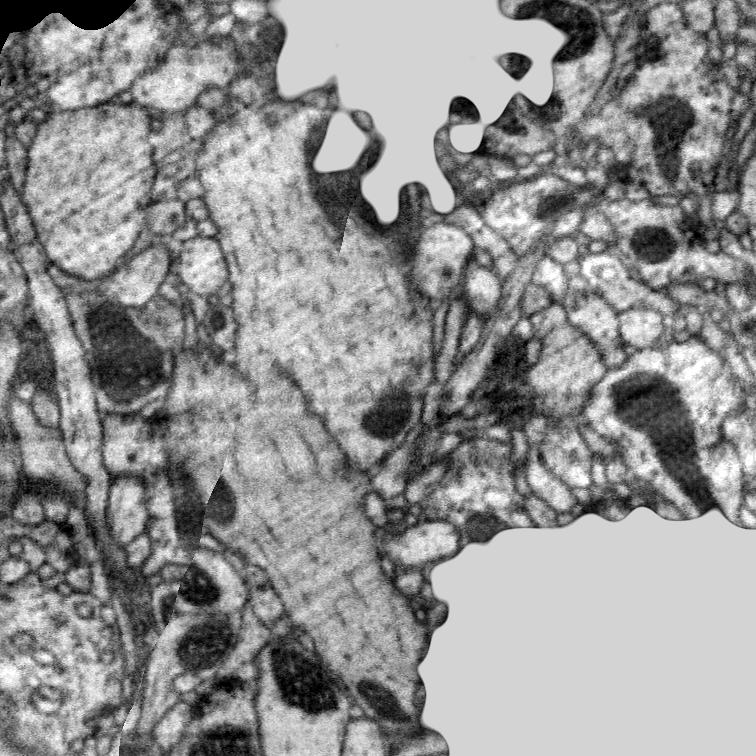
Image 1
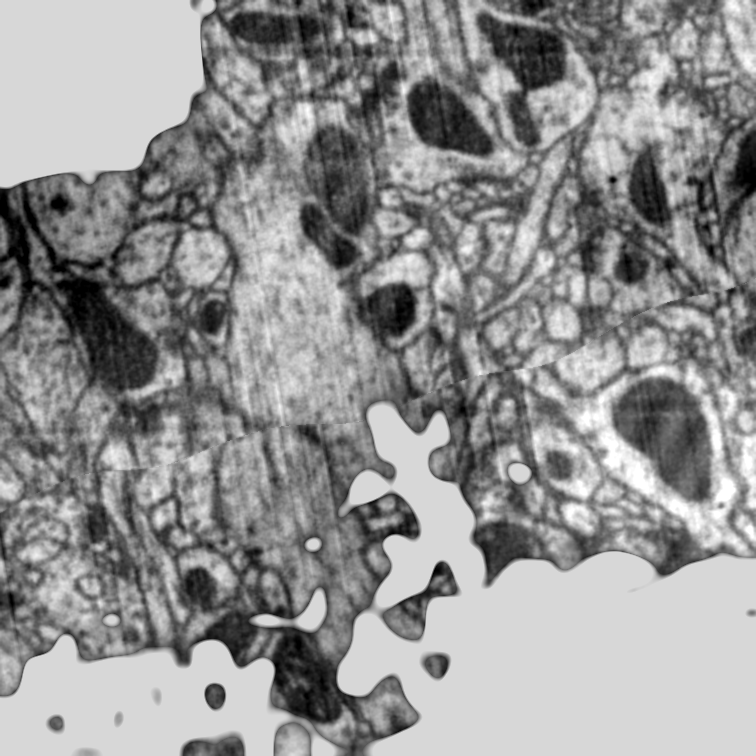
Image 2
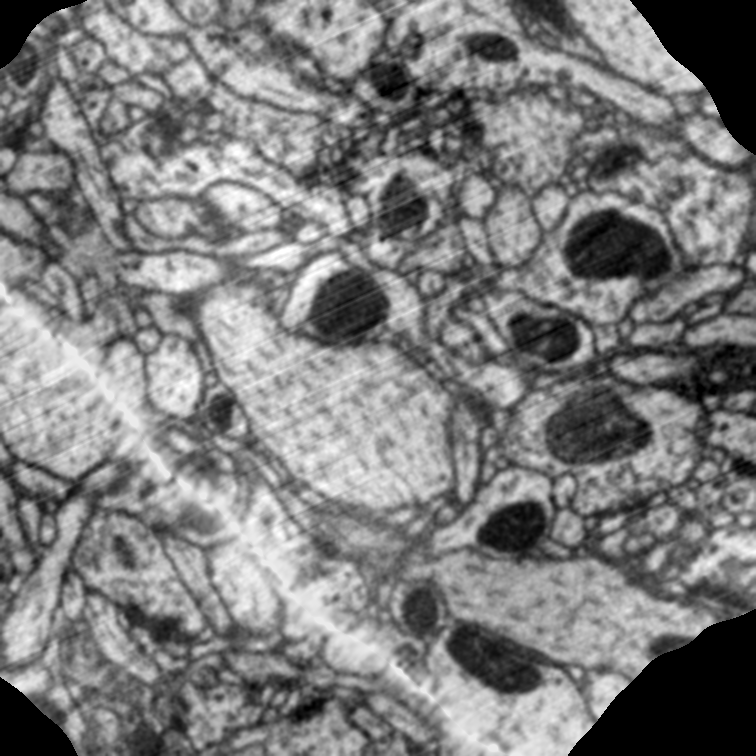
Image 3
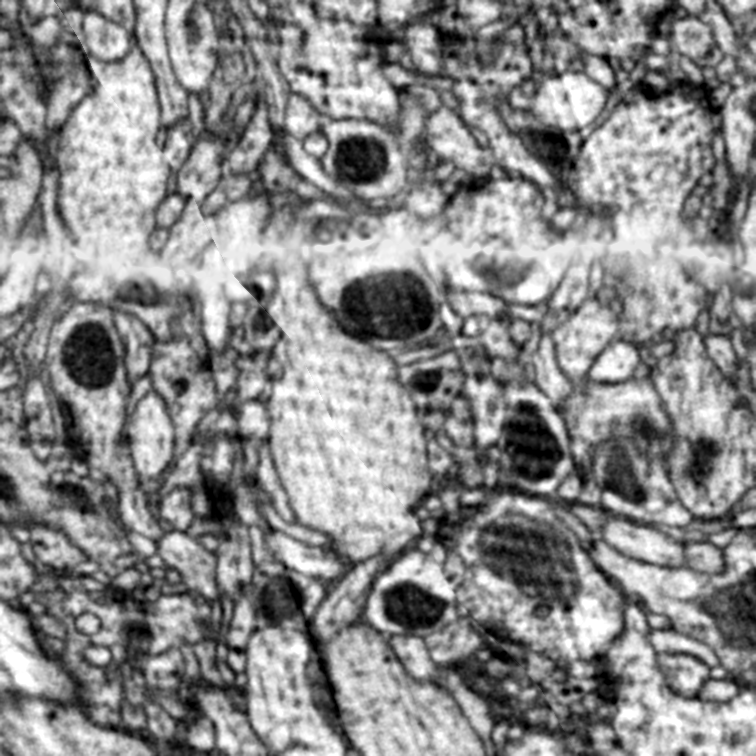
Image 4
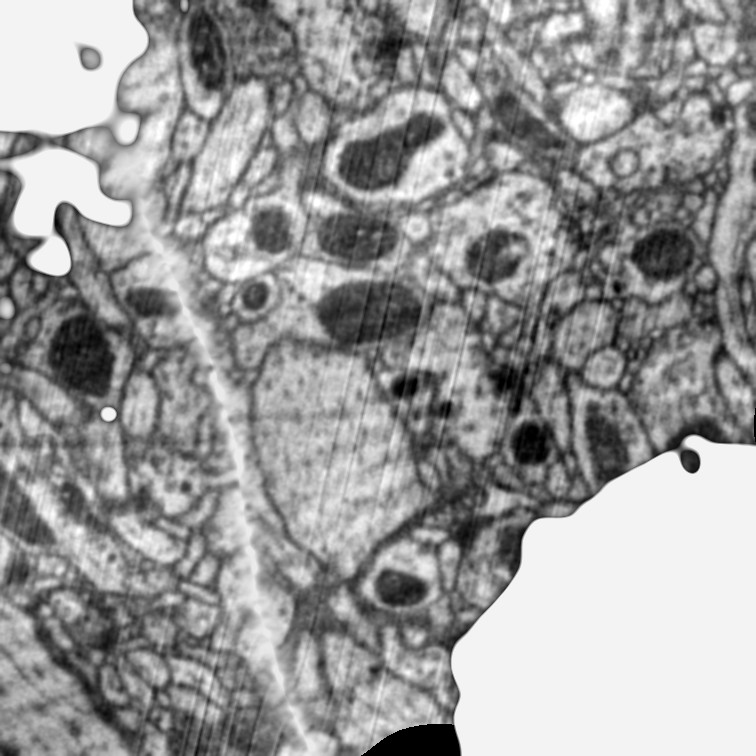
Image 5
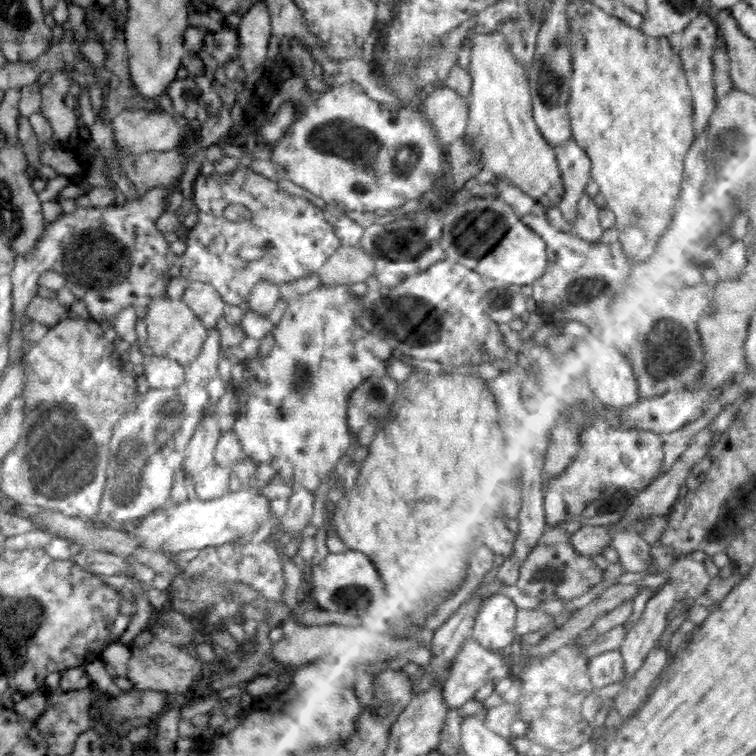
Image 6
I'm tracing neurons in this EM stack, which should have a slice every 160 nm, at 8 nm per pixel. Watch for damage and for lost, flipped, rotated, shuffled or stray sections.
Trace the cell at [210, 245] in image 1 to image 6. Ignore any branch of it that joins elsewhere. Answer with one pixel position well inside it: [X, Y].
[483, 235]

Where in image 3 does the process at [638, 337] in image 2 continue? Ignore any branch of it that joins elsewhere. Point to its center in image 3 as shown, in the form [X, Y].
[549, 206]

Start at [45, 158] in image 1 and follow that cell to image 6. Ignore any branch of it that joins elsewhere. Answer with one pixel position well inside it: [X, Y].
[628, 106]

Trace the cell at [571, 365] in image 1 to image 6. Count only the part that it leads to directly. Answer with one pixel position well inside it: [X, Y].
[173, 333]

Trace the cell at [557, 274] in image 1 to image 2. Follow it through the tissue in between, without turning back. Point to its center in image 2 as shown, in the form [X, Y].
[532, 326]

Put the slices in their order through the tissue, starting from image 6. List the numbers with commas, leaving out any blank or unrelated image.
6, 5, 4, 3, 2, 1

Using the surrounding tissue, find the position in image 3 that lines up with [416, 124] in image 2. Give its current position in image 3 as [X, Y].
[248, 138]

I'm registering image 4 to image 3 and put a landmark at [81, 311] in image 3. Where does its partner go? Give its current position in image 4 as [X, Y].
[179, 133]

